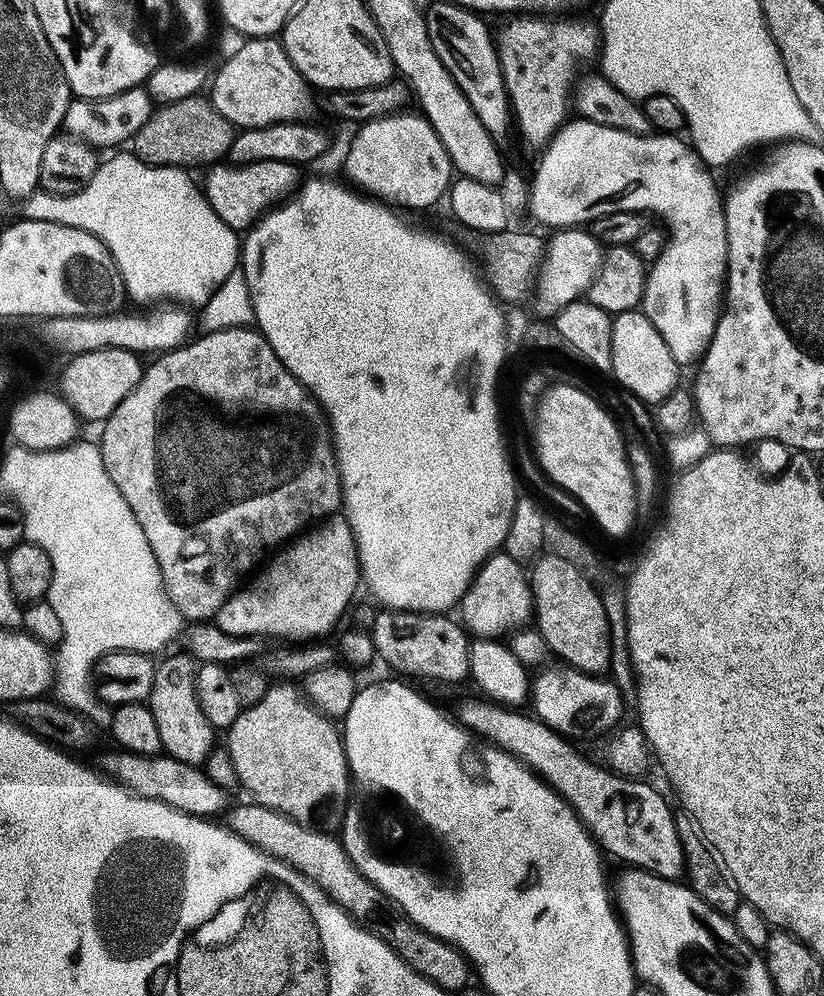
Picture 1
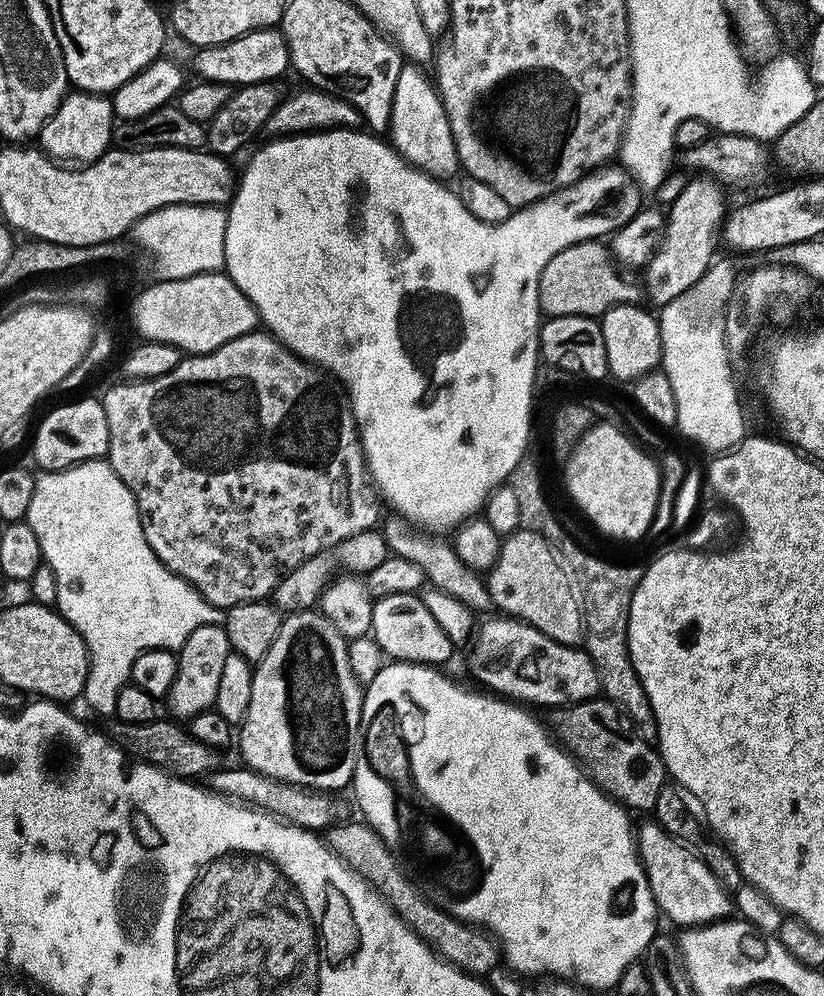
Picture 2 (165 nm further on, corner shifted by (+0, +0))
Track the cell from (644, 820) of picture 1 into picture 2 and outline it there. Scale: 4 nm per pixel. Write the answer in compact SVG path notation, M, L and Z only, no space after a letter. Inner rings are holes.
M659 824L639 825L638 851L648 875L650 890L656 899L657 909L664 912L679 926L699 926L725 919L733 911L734 904L729 893L718 882L704 861L689 850L681 841L669 836Z

